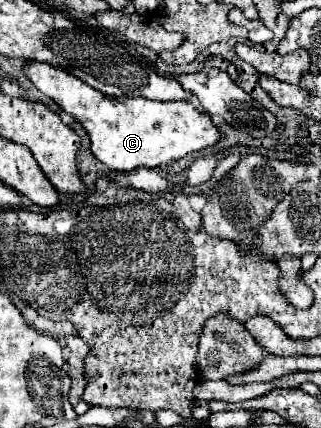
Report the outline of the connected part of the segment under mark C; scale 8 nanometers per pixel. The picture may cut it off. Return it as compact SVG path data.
M27 62L27 70L25 76L33 82L33 86L37 90L41 90L47 98L51 98L65 114L73 116L89 134L91 140L91 154L93 158L97 158L99 162L103 162L107 168L117 170L117 172L131 172L135 168L147 166L161 166L161 164L169 164L171 160L179 160L183 156L191 152L197 152L201 148L207 148L211 144L215 144L221 138L221 132L213 126L211 118L207 114L201 114L195 106L187 104L185 100L181 102L157 102L157 100L149 100L149 98L113 98L113 96L105 96L99 90L87 86L85 82L79 82L79 78L75 78L73 74L61 70L61 68L53 68L49 64L41 64L41 62Z

